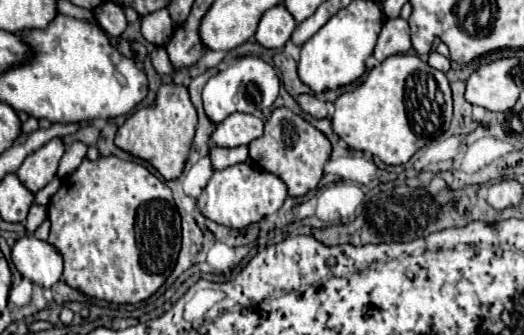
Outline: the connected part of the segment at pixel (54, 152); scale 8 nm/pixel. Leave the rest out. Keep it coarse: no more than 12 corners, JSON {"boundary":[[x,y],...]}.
{"boundary":[[62,139],[30,153],[18,169],[26,189],[38,193],[58,171]]}

